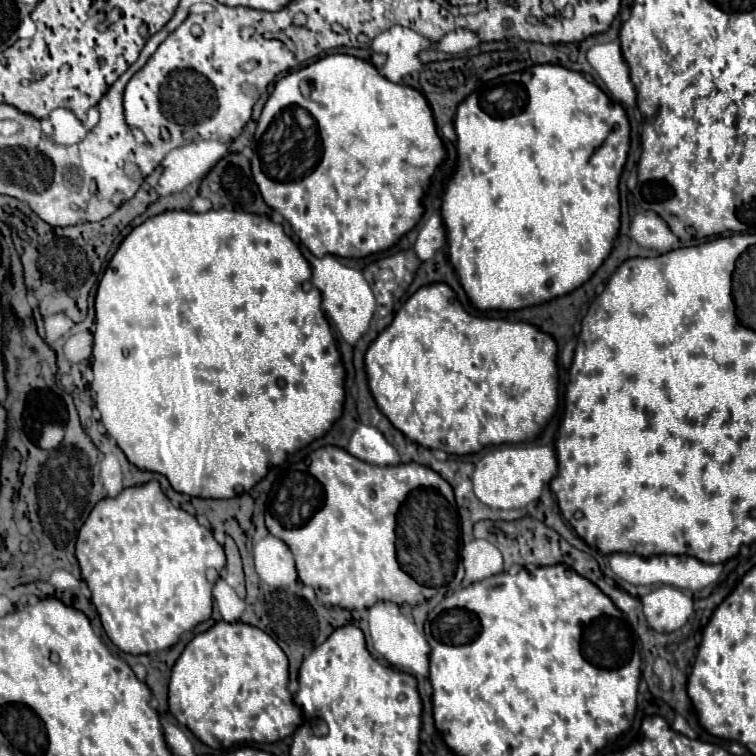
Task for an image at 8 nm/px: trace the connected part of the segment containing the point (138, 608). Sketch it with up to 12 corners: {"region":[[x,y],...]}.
{"region":[[158,482],[100,500],[76,558],[108,638],[170,648],[224,548]]}

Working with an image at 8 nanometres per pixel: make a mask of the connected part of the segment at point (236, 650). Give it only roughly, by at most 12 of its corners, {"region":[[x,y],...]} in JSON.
{"region":[[218,622],[176,660],[172,716],[214,750],[302,724],[286,654]]}

